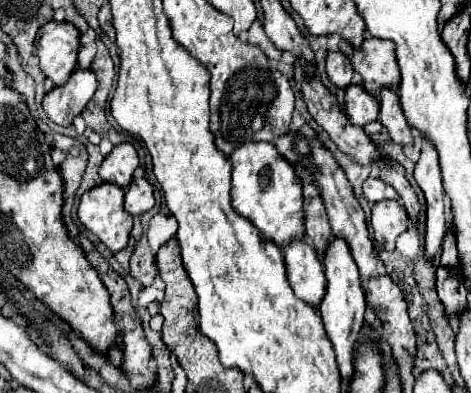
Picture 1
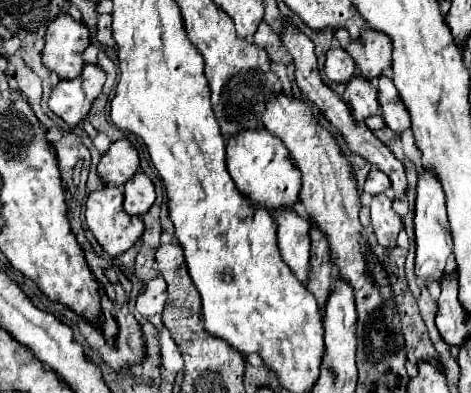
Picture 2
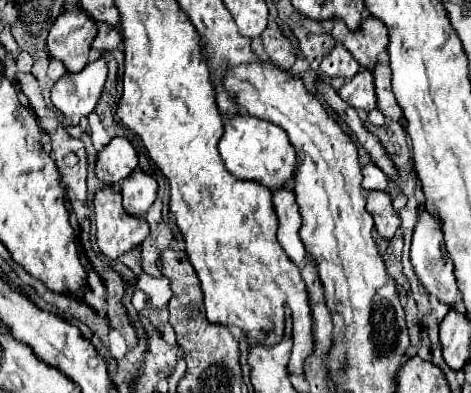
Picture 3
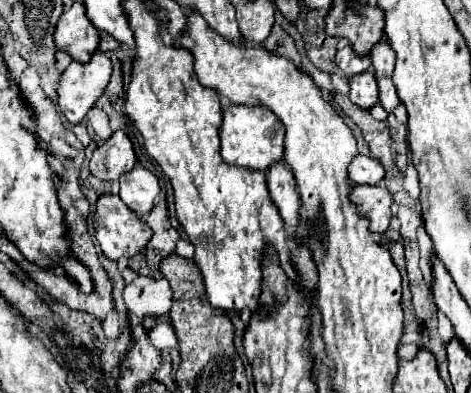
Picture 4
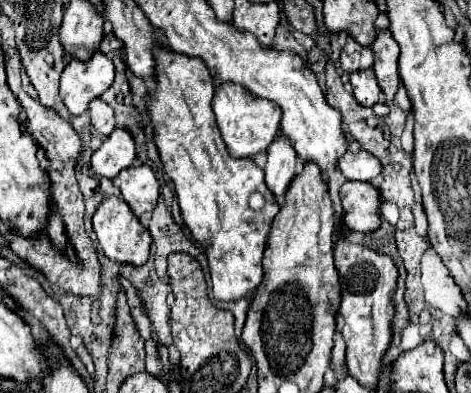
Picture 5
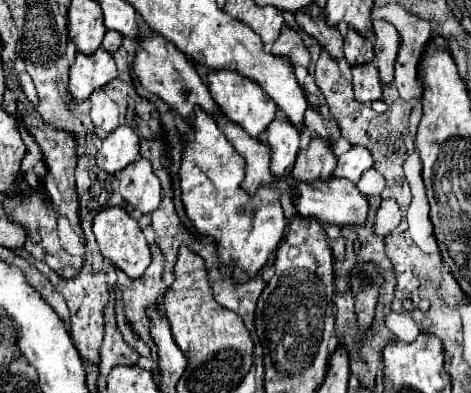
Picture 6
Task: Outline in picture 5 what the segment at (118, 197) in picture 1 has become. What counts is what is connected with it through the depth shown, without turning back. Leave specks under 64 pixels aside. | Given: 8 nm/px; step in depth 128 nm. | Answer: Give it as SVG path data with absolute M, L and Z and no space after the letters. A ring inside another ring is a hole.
M116 196L104 198L92 218L92 224L94 224L94 232L98 236L98 242L106 254L106 258L120 262L120 264L132 264L132 266L142 266L148 260L152 236L138 222L138 218L132 214L132 210L128 208L128 204L122 198L116 198Z

